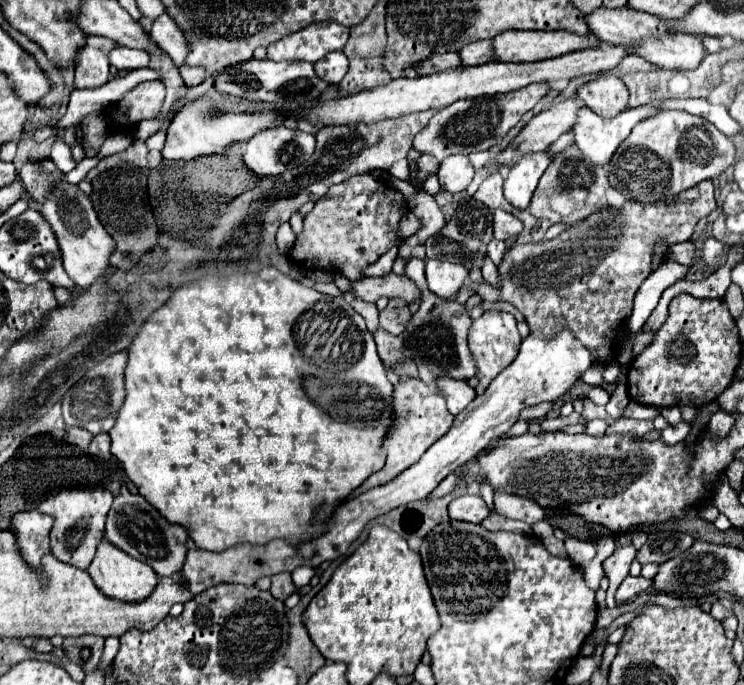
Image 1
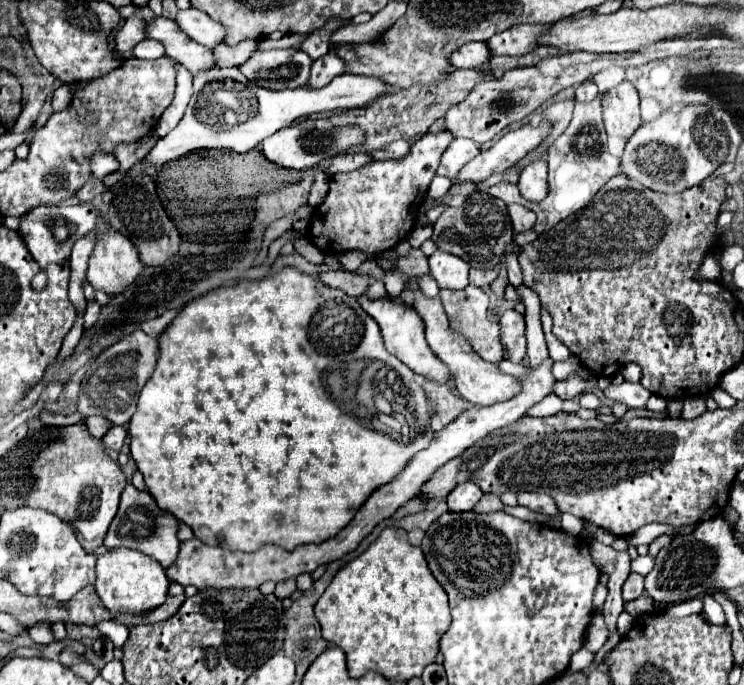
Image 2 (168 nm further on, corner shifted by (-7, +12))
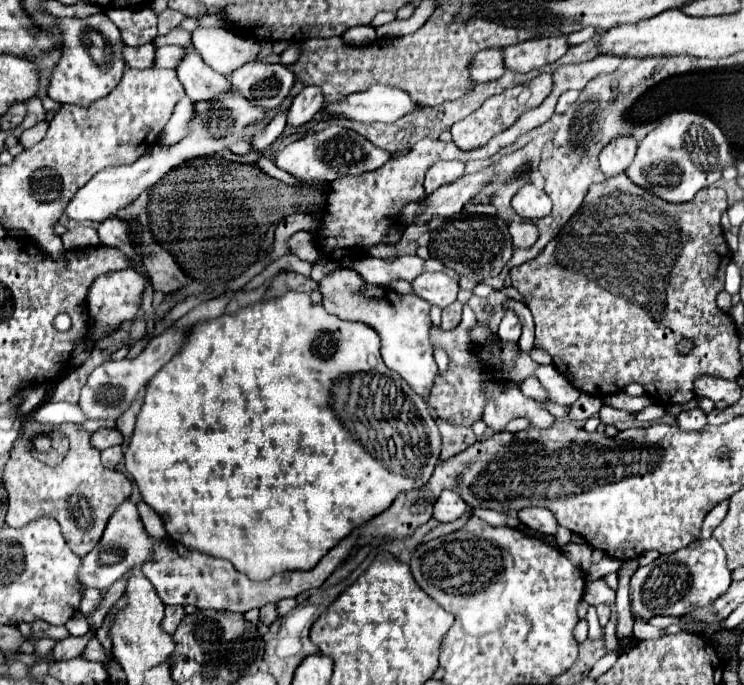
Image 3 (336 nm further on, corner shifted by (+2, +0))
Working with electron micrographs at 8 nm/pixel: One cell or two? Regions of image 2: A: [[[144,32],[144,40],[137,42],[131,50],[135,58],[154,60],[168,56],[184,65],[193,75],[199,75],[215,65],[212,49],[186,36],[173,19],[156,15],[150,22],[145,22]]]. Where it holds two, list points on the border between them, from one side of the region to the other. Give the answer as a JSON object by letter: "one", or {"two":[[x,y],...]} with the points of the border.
{"A":{"two":[[145,37],[156,39],[163,46],[165,55]]}}

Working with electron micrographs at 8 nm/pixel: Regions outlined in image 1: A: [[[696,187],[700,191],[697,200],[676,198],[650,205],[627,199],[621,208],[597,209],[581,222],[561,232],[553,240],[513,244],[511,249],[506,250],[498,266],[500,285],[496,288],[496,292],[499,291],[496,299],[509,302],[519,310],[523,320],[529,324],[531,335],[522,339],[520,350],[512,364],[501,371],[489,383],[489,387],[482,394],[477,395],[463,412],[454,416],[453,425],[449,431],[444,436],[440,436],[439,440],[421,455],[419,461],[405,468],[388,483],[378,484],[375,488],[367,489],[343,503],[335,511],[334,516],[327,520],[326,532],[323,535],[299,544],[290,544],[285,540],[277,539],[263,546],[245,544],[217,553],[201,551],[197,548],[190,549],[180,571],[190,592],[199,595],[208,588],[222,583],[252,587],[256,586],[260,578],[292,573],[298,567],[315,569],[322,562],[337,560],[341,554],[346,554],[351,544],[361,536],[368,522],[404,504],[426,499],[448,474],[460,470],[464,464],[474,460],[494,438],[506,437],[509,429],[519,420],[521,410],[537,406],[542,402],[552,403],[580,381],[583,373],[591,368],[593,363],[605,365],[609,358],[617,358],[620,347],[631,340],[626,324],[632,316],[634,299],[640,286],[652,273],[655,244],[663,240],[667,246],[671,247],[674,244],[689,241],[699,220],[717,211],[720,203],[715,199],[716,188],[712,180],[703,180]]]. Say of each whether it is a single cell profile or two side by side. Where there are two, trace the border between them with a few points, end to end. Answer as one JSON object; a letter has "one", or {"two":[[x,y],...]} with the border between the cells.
{"A":{"two":[[531,335],[536,334],[549,340],[565,328],[589,352],[590,358],[594,362]]}}

